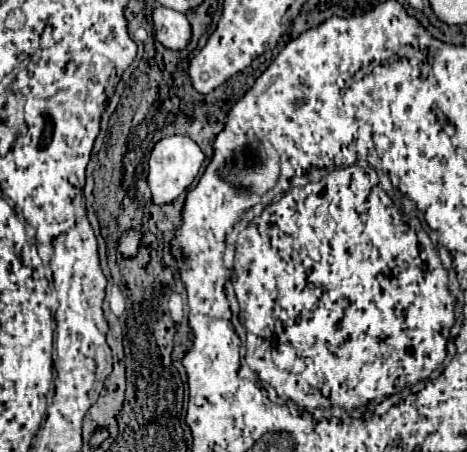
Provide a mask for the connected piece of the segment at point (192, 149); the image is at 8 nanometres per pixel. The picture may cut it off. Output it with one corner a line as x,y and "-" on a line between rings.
173,135
173,137
161,139
153,147
151,157
149,157
149,177
147,177
147,181
149,181
151,195
153,195
153,203
163,205
163,203
169,203
175,197
179,197
197,177
203,159
205,159
205,155
197,147
197,143
193,143
189,137

